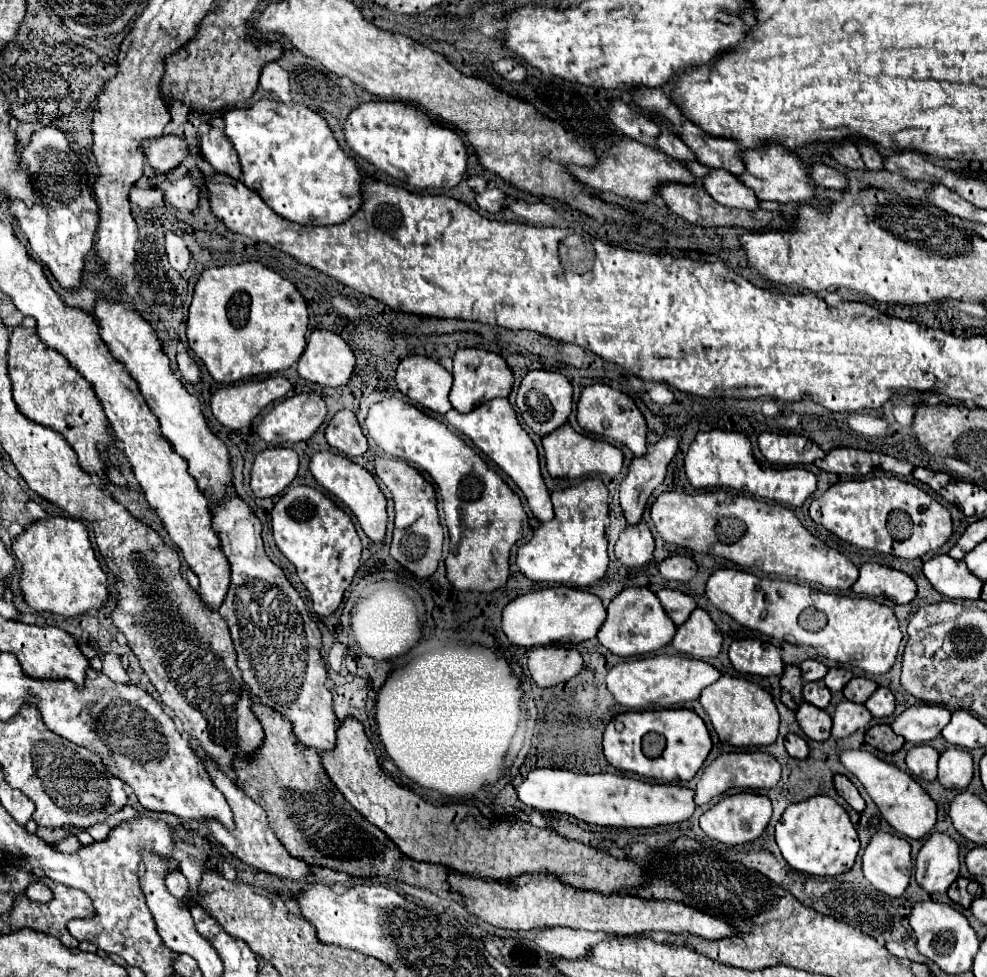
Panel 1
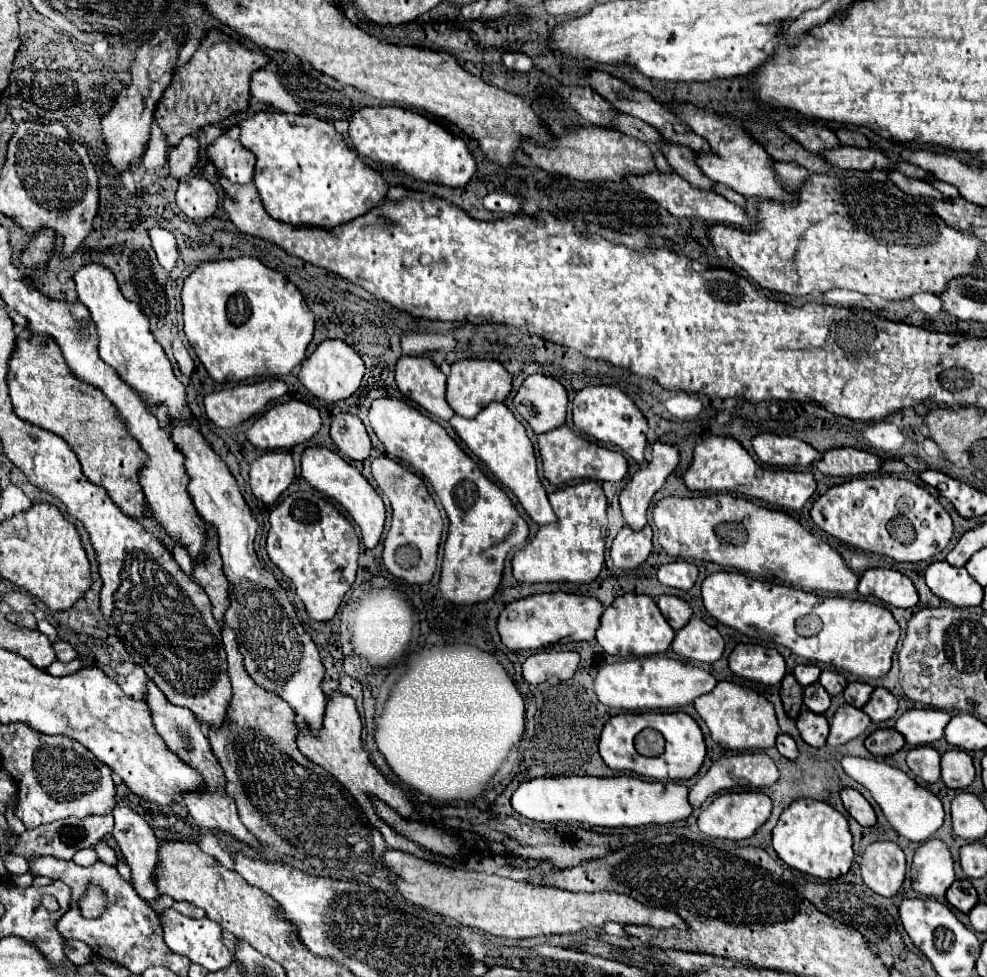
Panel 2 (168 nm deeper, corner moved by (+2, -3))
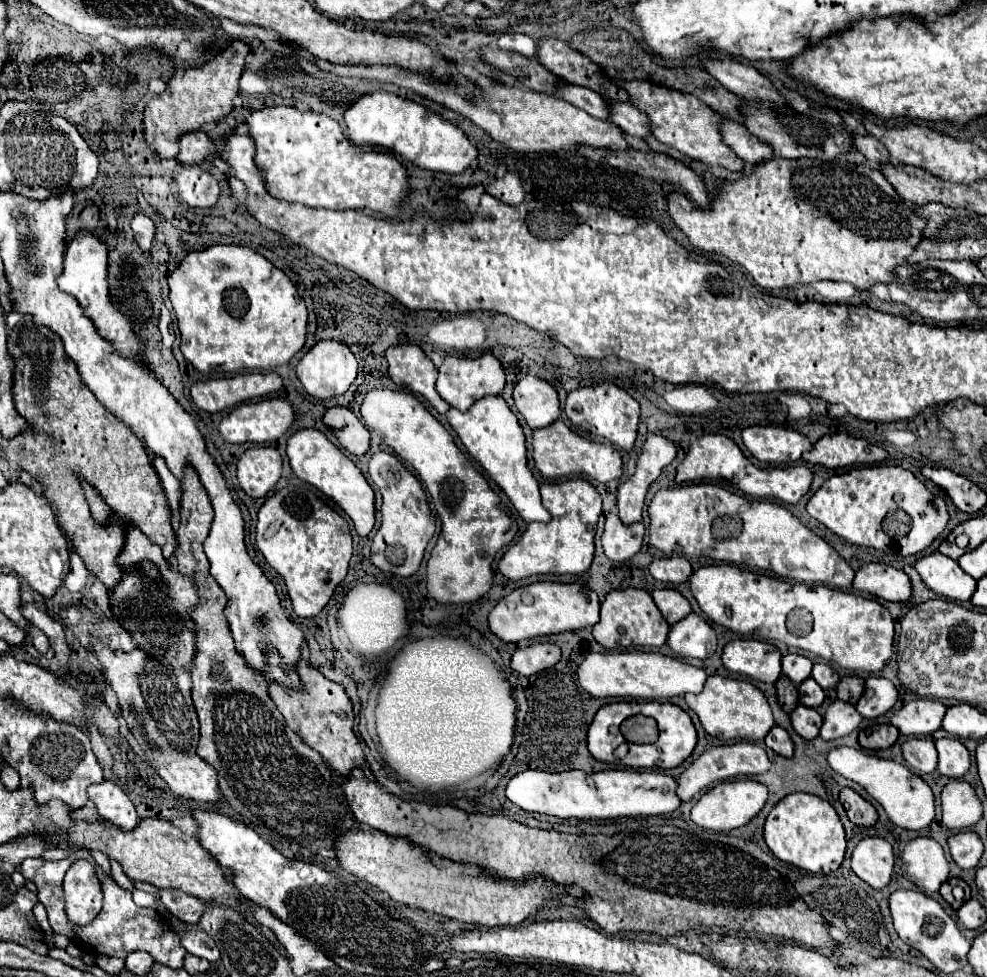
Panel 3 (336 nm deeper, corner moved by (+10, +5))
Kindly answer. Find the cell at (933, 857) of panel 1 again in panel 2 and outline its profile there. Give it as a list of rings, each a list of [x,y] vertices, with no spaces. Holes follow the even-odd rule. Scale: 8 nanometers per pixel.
[[[928,839],[926,843],[922,843],[916,853],[914,853],[914,861],[912,861],[912,867],[910,867],[910,873],[912,873],[912,889],[918,891],[920,895],[926,895],[926,897],[944,897],[948,887],[954,883],[954,861],[952,861],[952,855],[948,851],[948,847],[938,841],[938,839]]]

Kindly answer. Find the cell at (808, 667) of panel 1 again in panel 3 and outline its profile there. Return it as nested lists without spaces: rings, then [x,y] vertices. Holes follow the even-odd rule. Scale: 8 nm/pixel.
[[[784,655],[782,657],[782,673],[794,681],[794,685],[800,685],[804,679],[812,673],[812,661],[802,655]]]

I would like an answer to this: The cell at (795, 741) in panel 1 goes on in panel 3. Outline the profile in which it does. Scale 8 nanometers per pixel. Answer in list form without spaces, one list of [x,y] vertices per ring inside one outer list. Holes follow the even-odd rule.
[[[774,725],[774,727],[768,731],[768,735],[766,735],[764,741],[766,741],[766,745],[768,745],[772,751],[776,751],[778,755],[792,757],[792,753],[794,753],[794,743],[792,743],[790,735],[788,735],[782,727],[778,727],[778,725]]]

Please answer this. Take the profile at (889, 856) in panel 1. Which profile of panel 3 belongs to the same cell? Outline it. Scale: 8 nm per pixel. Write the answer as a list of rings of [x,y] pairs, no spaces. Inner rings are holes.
[[[864,837],[852,851],[852,871],[874,889],[890,883],[894,851],[886,839]]]

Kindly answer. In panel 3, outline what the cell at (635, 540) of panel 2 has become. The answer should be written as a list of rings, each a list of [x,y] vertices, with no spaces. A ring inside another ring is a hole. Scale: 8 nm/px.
[[[608,513],[606,527],[602,533],[602,547],[610,561],[626,561],[636,555],[642,547],[644,525],[624,525],[616,513]]]

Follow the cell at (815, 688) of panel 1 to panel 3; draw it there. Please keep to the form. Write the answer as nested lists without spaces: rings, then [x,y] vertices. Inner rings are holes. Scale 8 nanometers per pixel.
[[[812,677],[802,681],[798,691],[800,691],[800,703],[806,707],[818,707],[824,701],[824,691]]]

